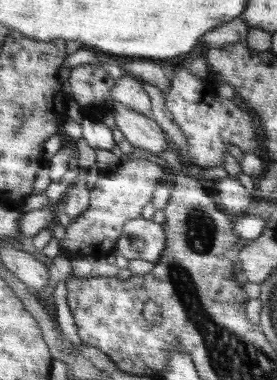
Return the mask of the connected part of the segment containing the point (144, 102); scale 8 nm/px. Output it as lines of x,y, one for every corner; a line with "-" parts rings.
124,73
121,79
113,85
111,96
123,106
127,106
143,115
152,116
152,100
145,92
143,82
140,79
135,79

